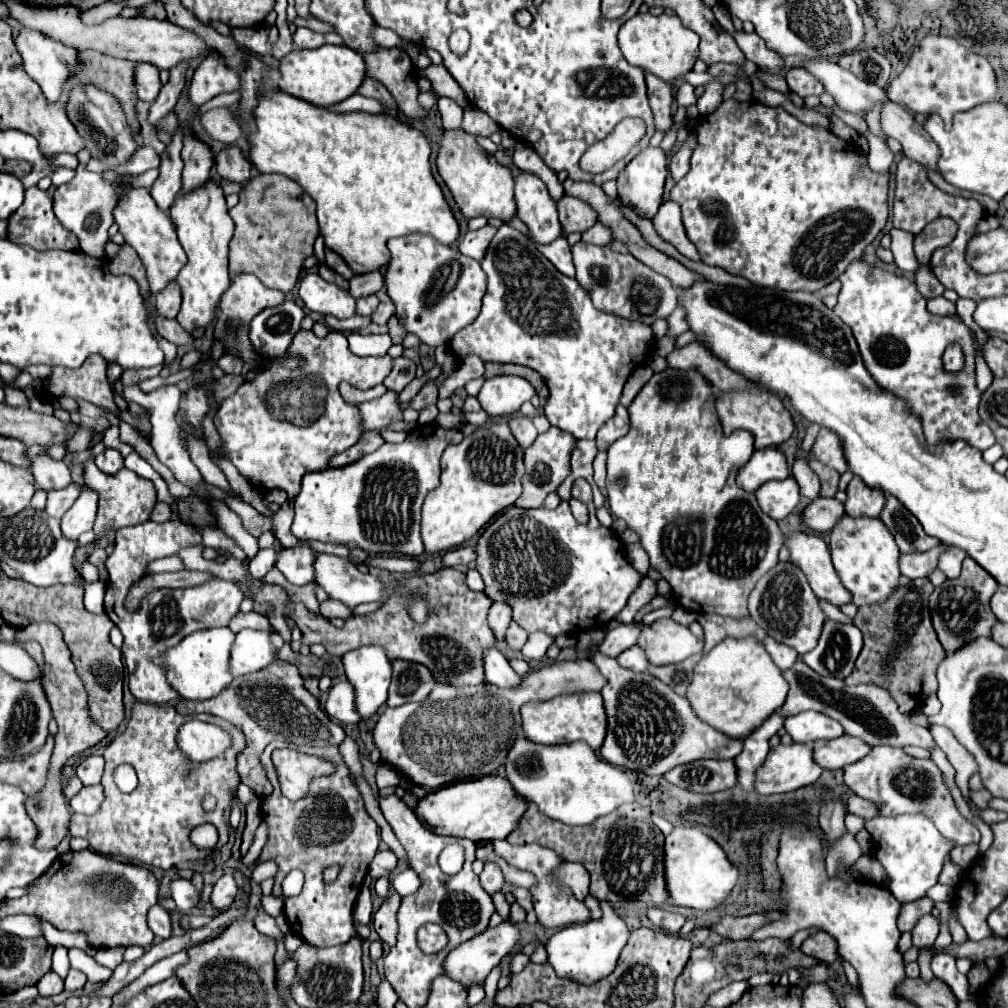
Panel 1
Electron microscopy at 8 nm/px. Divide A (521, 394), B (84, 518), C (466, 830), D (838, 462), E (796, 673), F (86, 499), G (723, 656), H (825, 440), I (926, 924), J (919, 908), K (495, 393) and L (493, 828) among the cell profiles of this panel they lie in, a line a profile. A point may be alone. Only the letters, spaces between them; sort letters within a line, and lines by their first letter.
A K
B F
C L
D H
E
G
I
J

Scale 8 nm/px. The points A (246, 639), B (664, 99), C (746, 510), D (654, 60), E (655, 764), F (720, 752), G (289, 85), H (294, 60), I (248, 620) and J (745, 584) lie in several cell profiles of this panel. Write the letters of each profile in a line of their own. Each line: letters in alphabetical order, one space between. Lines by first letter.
A
B
C J
D
E F
G H
I

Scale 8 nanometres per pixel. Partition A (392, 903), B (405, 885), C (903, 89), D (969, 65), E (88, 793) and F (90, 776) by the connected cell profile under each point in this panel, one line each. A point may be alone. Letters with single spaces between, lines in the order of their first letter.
A
B
C D
E
F

